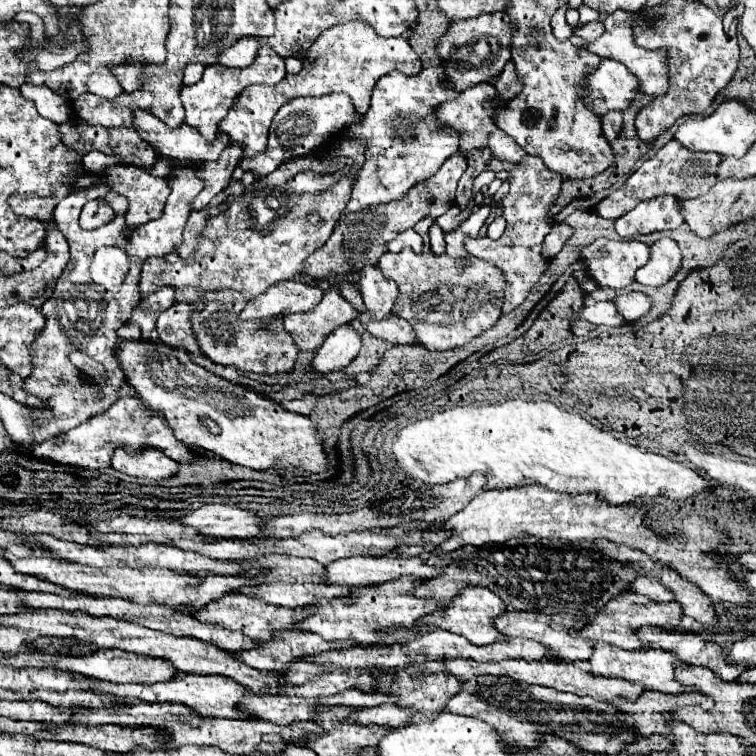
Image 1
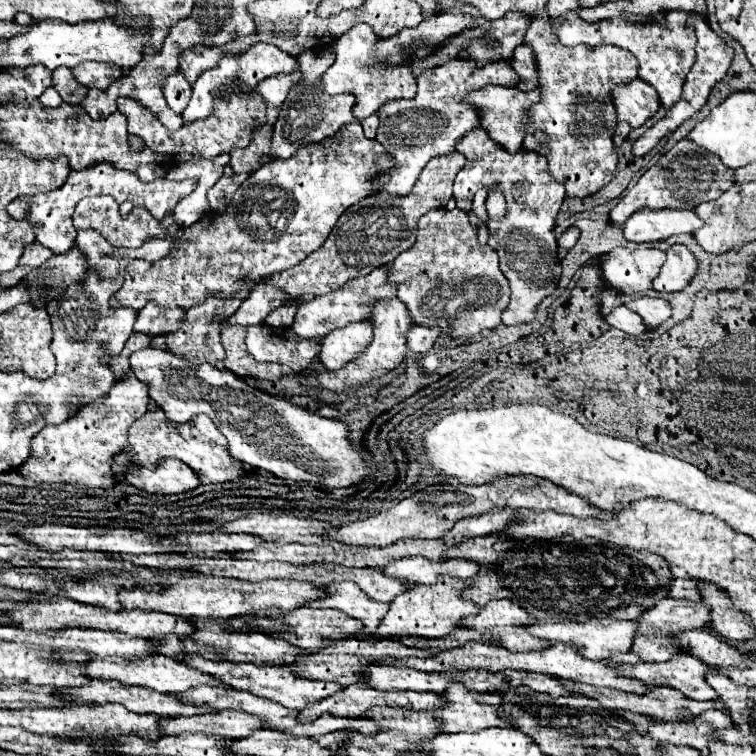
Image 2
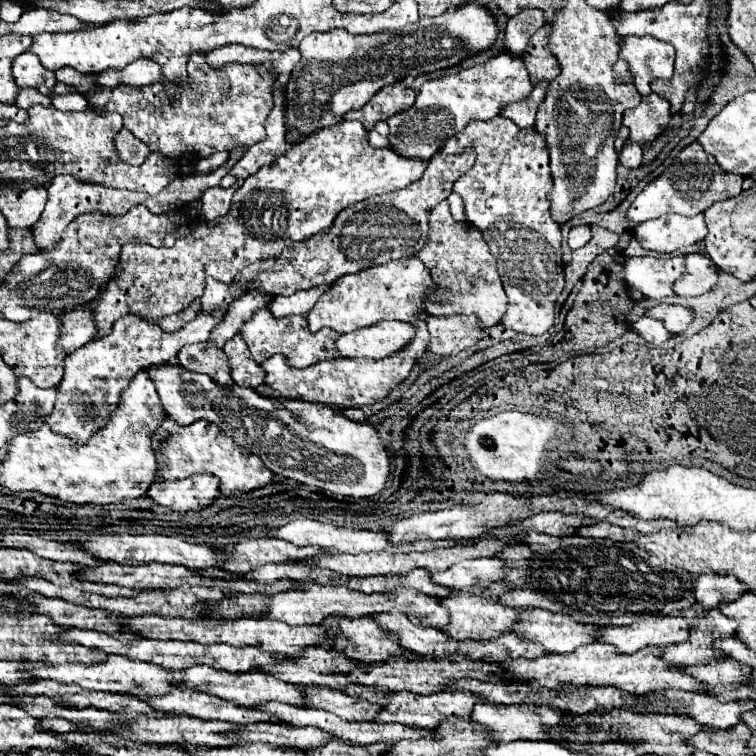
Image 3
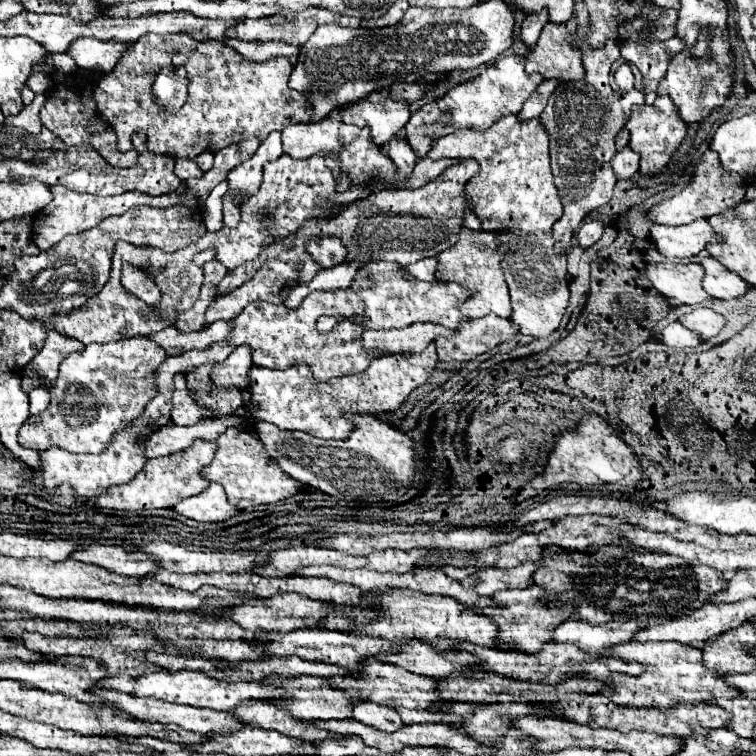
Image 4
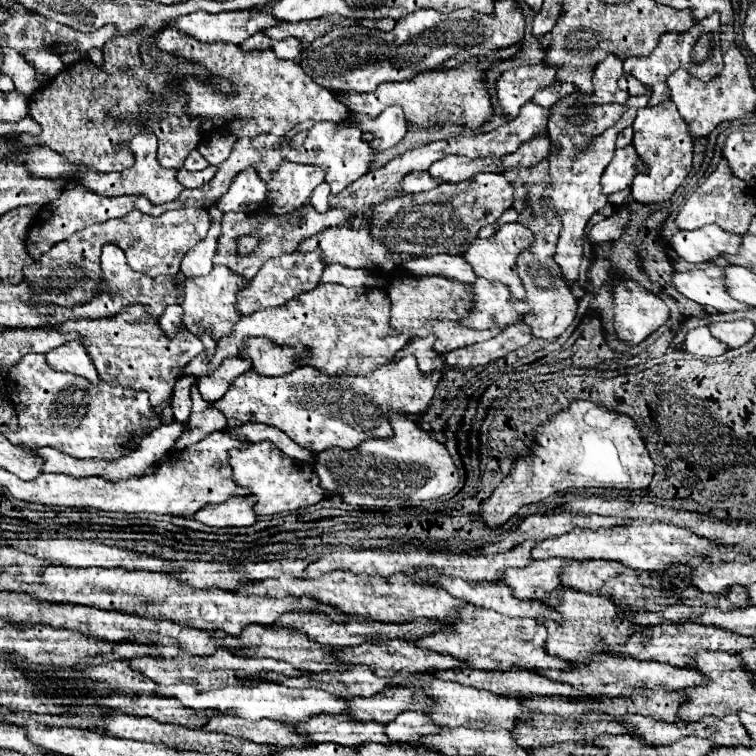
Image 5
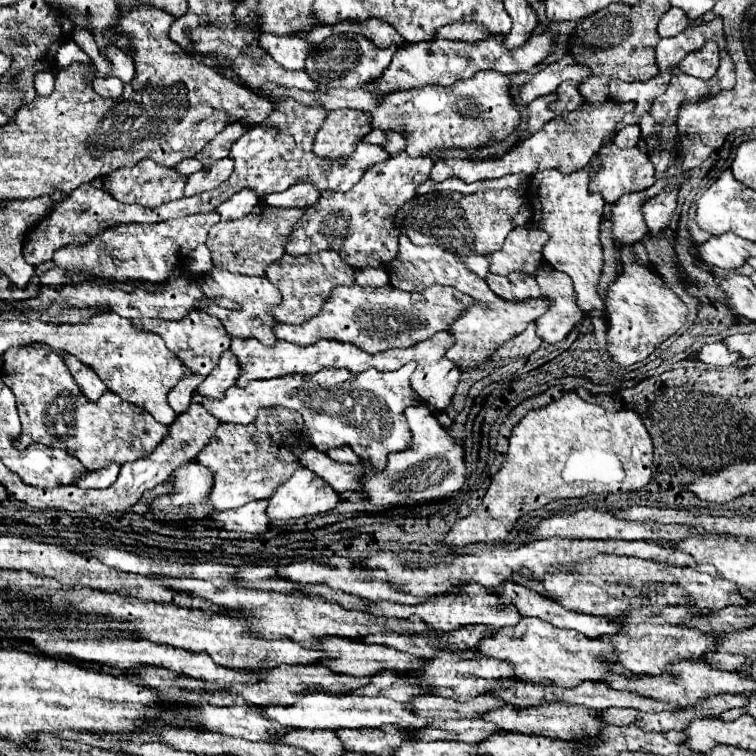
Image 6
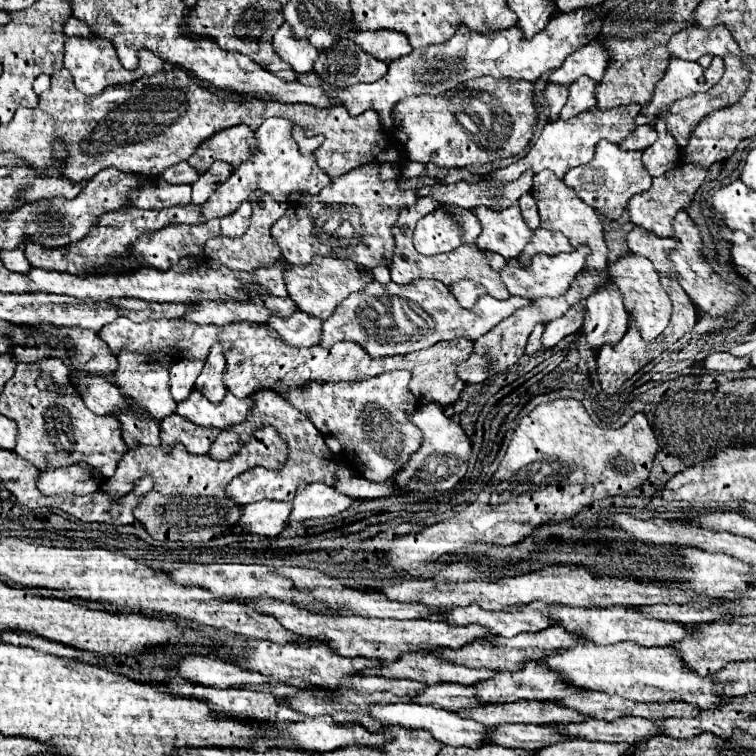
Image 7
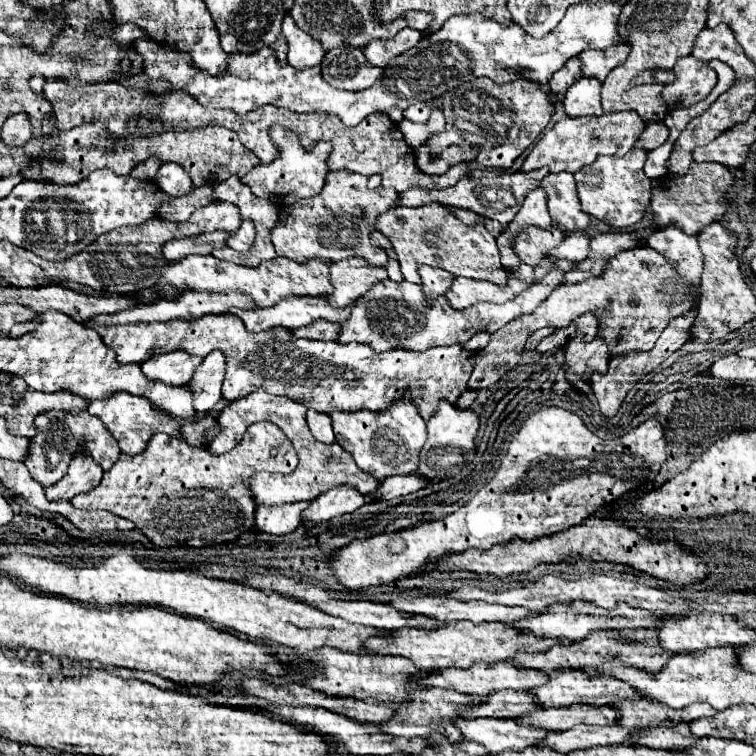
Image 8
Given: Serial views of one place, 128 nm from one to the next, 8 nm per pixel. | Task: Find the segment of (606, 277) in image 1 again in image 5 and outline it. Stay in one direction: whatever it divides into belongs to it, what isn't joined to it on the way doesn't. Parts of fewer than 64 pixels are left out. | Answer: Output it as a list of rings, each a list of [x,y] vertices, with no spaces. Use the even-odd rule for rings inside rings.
[[[708,266],[704,270],[694,268],[688,272],[674,272],[672,284],[676,286],[676,290],[680,294],[694,300],[708,312],[730,312],[730,310],[748,308],[746,304],[732,300],[724,292],[724,286],[720,284],[720,268],[718,266]],[[710,308],[714,308],[714,310],[710,310]]]

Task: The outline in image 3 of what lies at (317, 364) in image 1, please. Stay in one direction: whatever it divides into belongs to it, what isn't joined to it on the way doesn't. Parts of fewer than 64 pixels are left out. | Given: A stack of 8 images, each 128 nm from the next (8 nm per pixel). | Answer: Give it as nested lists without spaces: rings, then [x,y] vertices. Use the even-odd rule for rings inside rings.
[[[378,322],[368,328],[360,328],[352,334],[340,334],[336,338],[338,356],[348,358],[384,358],[406,346],[414,336],[412,324],[406,322]]]

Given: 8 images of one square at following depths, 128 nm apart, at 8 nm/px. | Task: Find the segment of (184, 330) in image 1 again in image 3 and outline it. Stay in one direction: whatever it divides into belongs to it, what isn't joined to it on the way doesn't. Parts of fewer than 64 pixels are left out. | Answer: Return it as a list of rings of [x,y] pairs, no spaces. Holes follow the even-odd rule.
[[[436,152],[428,168],[424,170],[424,176],[416,182],[408,184],[406,188],[386,192],[384,196],[372,196],[362,202],[356,202],[354,206],[344,208],[332,228],[328,232],[320,232],[312,236],[312,240],[306,240],[304,244],[296,244],[292,252],[284,252],[280,260],[262,260],[260,264],[254,264],[254,268],[246,268],[242,272],[242,284],[236,280],[232,284],[218,282],[214,278],[208,278],[210,286],[206,286],[202,298],[200,298],[200,310],[206,314],[212,314],[216,310],[226,312],[234,300],[244,296],[248,292],[248,286],[252,282],[260,282],[260,288],[272,296],[290,296],[298,290],[310,290],[322,284],[334,284],[338,278],[366,270],[376,264],[384,264],[388,260],[398,260],[406,256],[414,256],[428,236],[428,212],[442,200],[448,198],[452,192],[452,184],[474,164],[474,152],[462,152],[462,154],[444,154]],[[198,342],[184,346],[178,352],[178,362],[194,372],[204,372],[218,384],[234,384],[230,378],[230,364],[224,350],[212,342]]]

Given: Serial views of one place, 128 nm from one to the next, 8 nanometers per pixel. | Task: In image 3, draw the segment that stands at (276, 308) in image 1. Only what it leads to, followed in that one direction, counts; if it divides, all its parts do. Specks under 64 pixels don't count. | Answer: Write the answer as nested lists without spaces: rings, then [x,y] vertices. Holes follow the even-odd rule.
[[[258,290],[246,292],[240,300],[236,300],[236,304],[232,304],[224,320],[214,328],[214,332],[210,334],[210,340],[216,342],[218,346],[224,346],[226,340],[230,340],[236,332],[240,332],[242,324],[248,322],[256,310],[266,308],[268,304],[270,304],[270,296],[264,296]]]

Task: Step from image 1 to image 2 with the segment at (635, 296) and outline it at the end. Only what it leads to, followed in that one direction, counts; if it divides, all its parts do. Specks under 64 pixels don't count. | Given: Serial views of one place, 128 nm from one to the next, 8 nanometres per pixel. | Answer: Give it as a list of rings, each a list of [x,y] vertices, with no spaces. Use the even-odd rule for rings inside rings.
[[[638,296],[630,302],[624,304],[628,310],[634,310],[648,328],[654,328],[662,324],[670,316],[670,304],[662,298],[652,298],[652,296]]]

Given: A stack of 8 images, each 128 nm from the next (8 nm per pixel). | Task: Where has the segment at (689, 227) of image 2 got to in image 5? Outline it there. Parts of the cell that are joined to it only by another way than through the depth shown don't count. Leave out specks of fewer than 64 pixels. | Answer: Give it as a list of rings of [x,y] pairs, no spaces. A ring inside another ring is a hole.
[[[708,224],[698,230],[678,230],[668,240],[670,248],[686,262],[708,262],[720,254],[732,254],[740,246],[740,236],[722,230],[718,224]]]

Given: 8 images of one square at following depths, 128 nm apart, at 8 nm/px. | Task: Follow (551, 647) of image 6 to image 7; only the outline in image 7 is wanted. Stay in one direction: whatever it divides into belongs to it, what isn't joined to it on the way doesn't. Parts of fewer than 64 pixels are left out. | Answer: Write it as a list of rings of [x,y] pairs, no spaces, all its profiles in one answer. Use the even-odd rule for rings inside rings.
[[[576,642],[570,648],[562,648],[556,654],[548,654],[540,660],[546,668],[560,672],[574,688],[596,690],[608,696],[630,698],[638,702],[690,702],[702,710],[716,708],[720,700],[720,688],[712,684],[710,678],[700,678],[682,666],[680,656],[670,648],[646,648],[634,642],[618,642],[608,646],[596,646],[592,642]]]

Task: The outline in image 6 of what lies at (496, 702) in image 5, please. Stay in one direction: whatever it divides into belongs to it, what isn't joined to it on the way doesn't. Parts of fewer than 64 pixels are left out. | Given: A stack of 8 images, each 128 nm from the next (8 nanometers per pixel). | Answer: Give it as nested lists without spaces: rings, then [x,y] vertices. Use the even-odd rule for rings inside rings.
[[[550,702],[550,704],[536,704],[528,708],[518,708],[518,706],[502,706],[490,712],[480,714],[482,720],[494,722],[496,726],[508,730],[508,732],[520,732],[520,734],[538,734],[546,738],[560,738],[560,740],[576,740],[576,738],[586,738],[586,736],[596,736],[600,730],[600,720],[596,718],[600,712],[590,710],[586,706],[574,706],[574,704],[564,704],[564,702]]]

